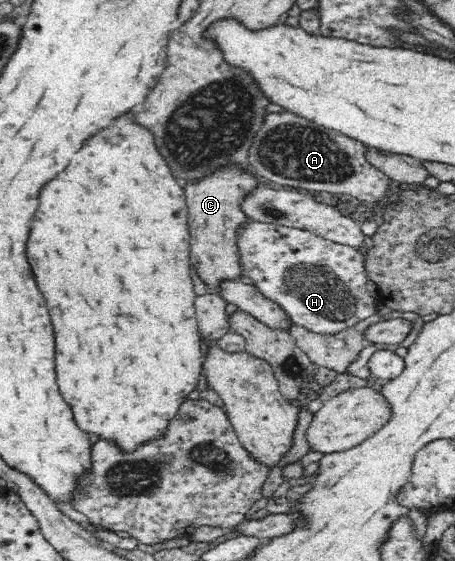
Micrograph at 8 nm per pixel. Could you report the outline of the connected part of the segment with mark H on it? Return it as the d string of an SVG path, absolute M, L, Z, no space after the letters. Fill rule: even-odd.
M252 220L240 223L235 235L242 274L250 277L258 293L275 302L294 323L317 333L330 334L377 313L380 303L367 289L369 280L365 273L364 257L358 248L328 240L309 230Z

